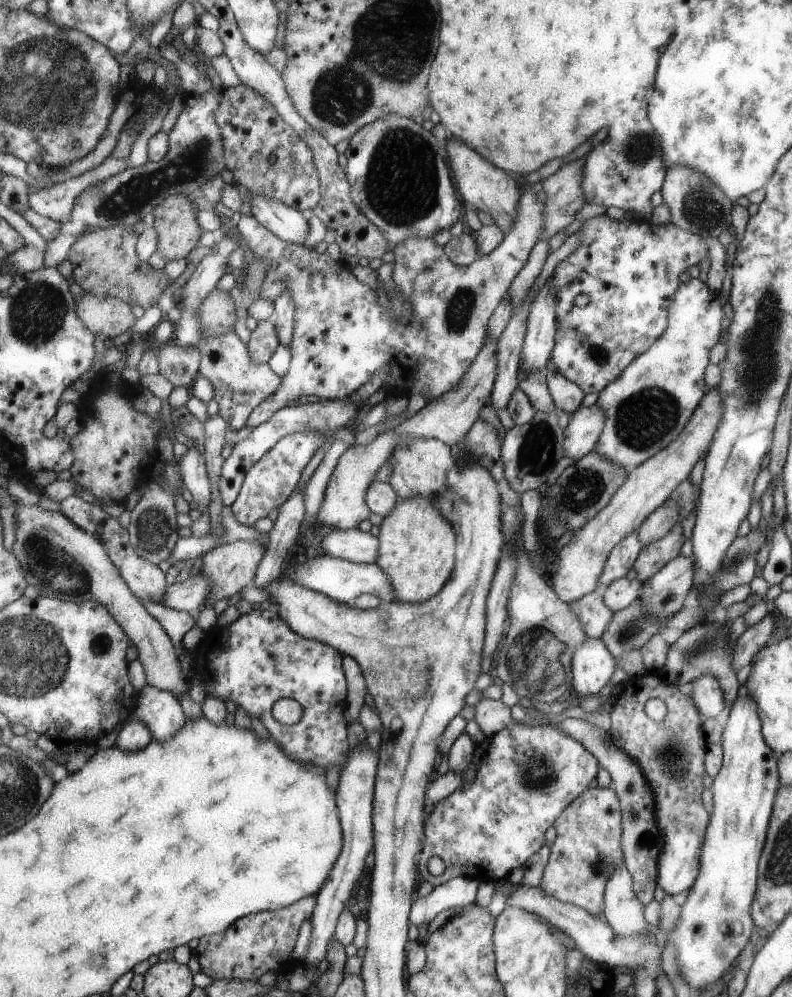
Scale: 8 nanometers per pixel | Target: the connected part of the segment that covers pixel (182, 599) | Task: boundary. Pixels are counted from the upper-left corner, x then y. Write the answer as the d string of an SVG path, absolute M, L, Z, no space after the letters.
M200 571L195 577L169 585L160 602L170 609L192 613L208 602L211 591L212 585Z

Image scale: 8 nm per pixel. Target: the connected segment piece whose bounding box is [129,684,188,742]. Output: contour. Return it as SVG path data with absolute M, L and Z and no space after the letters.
M145 684L141 692L141 700L129 720L139 719L144 722L152 730L153 739L163 742L175 736L186 725L188 718L174 692L149 684Z

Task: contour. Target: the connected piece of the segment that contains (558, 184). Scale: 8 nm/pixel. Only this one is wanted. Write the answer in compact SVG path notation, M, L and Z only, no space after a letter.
M582 156L569 161L542 181L546 194L546 227L540 239L553 238L557 232L573 224L575 214L588 202L583 190L586 160L587 156Z

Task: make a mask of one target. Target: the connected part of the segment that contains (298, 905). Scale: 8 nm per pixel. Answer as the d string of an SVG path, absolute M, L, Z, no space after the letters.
M308 896L277 911L247 915L232 924L226 932L205 935L194 950L201 971L213 980L238 978L248 981L258 981L265 972L283 973L287 969L287 952L295 948L301 924L311 918L316 904L316 896Z

